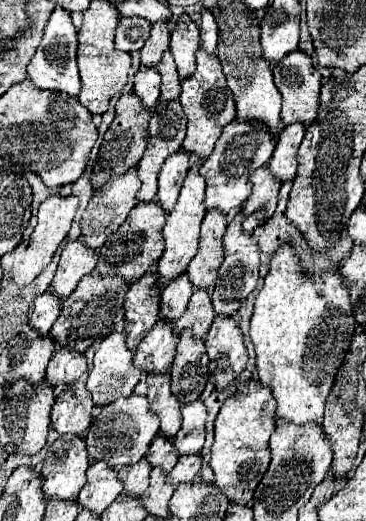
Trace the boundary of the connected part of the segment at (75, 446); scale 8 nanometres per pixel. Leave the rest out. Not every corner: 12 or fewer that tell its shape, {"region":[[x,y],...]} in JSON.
{"region":[[65,434],[43,462],[47,498],[75,498],[91,460],[85,438]]}

